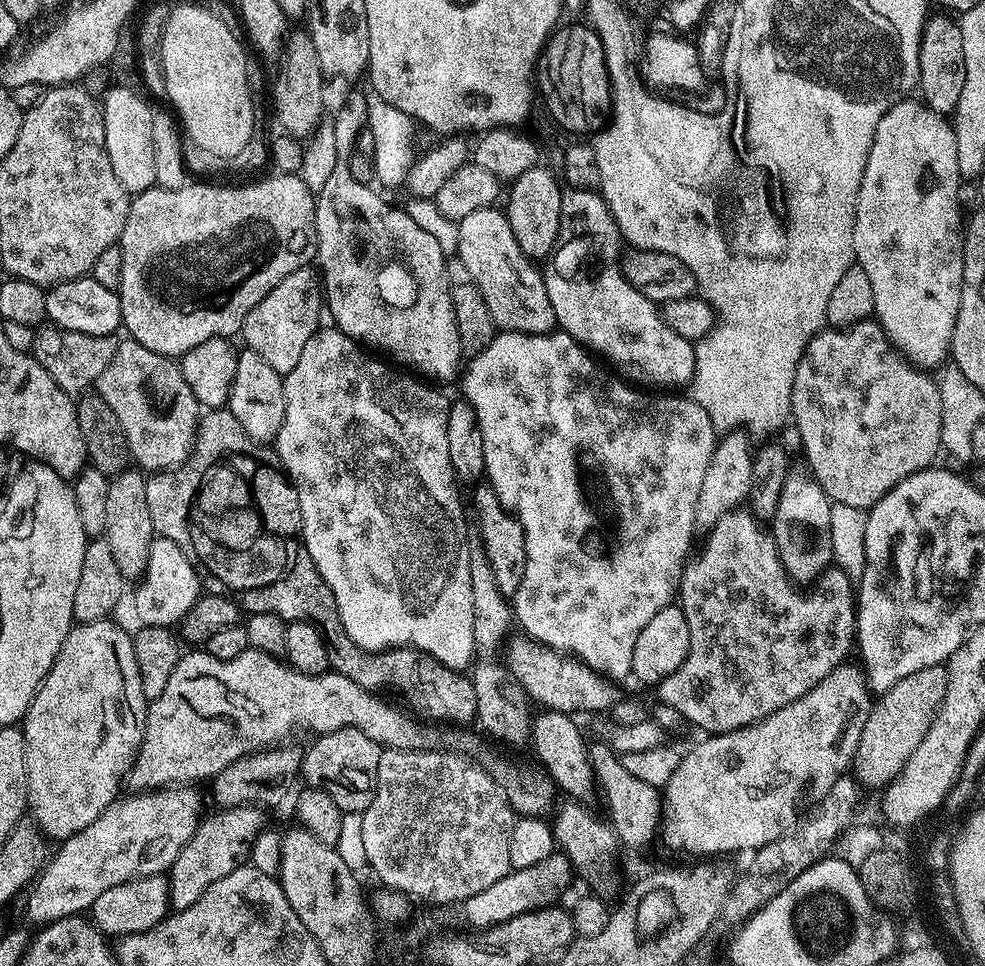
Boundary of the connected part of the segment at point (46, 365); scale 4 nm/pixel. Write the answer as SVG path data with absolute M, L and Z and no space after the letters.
M44 326L36 332L30 355L40 363L42 370L46 370L46 374L50 374L50 378L54 378L63 392L84 394L91 389L88 387L92 383L93 387L111 369L120 341L121 337L116 334L95 336L78 334L78 330Z

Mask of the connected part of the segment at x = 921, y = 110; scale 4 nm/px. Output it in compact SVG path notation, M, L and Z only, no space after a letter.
M912 98L901 99L900 103L896 104L876 127L874 142L872 143L872 149L868 155L867 168L864 171L864 178L862 180L862 186L860 187L860 197L856 203L856 225L854 226L854 250L856 251L855 263L862 270L866 270L866 278L870 278L870 287L874 289L874 316L878 321L881 330L887 334L892 347L895 348L905 360L915 365L915 367L921 370L932 370L932 367L934 367L935 364L938 364L938 366L943 365L945 361L949 359L954 326L956 325L956 319L958 318L958 312L960 310L960 291L964 285L964 237L966 232L962 227L962 220L960 224L960 184L962 185L962 177L958 170L958 142L954 138L954 130L952 129L951 123L949 123L945 117L939 116L934 110L930 110L928 105L921 102L919 99L916 99L917 101L908 99Z

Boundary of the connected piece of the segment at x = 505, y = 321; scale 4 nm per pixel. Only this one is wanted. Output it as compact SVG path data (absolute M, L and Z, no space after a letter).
M493 206L476 210L465 220L459 221L458 259L464 263L464 268L468 271L465 273L478 286L497 329L505 332L529 332L535 336L545 335L557 327L557 322L556 314L550 306L541 269L524 253L522 246L518 246L518 238L514 238L514 230L507 215L498 209L499 207Z

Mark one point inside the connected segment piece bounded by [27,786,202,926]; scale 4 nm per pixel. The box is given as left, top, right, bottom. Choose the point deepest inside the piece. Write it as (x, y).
(142, 835)

